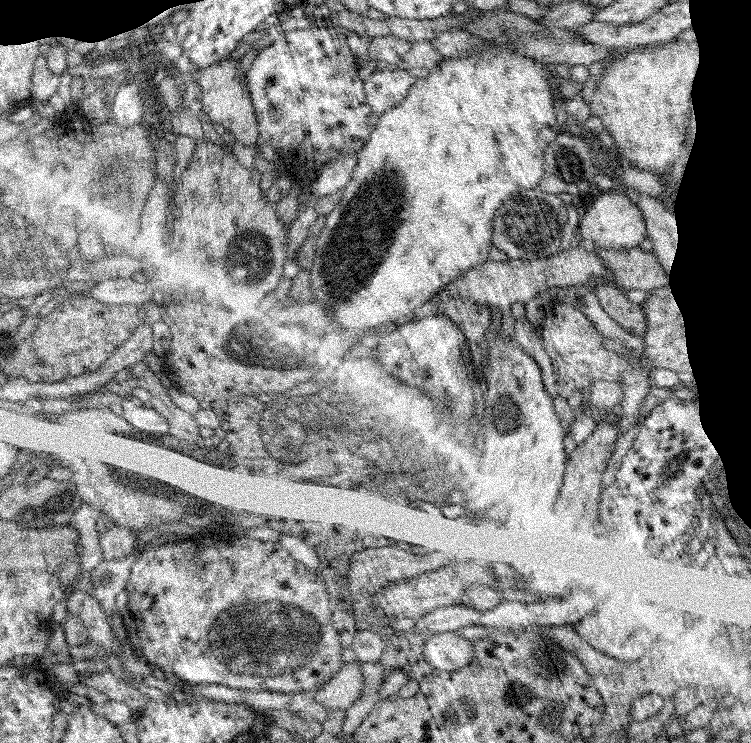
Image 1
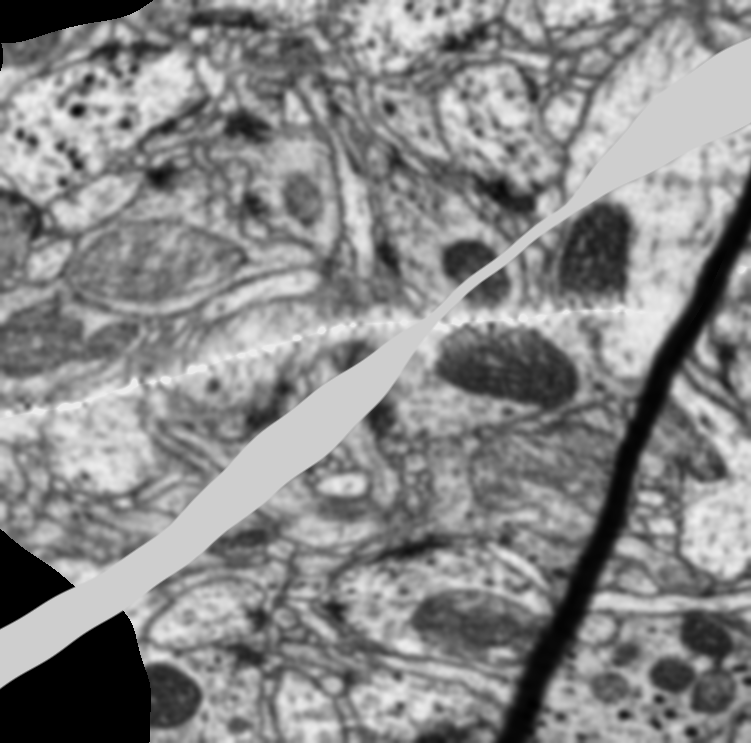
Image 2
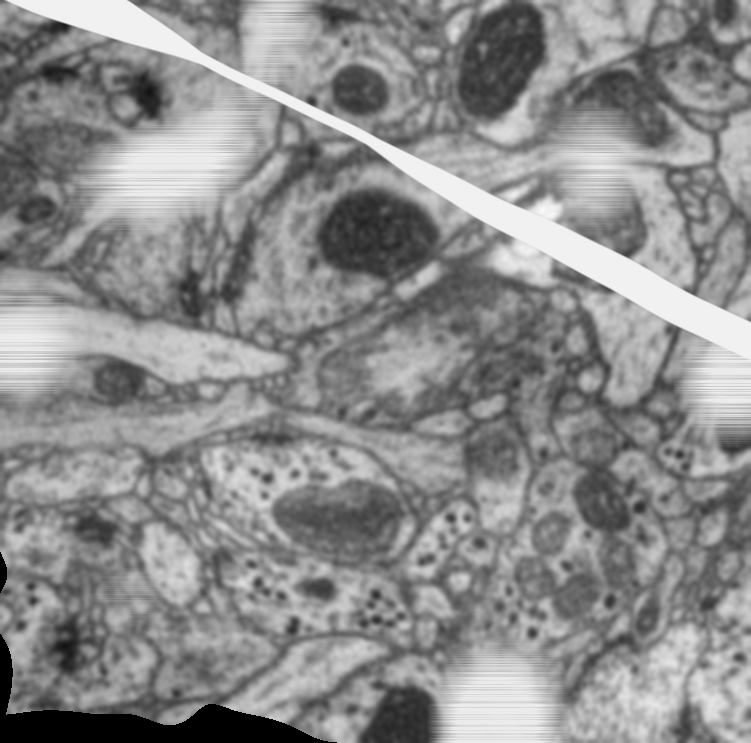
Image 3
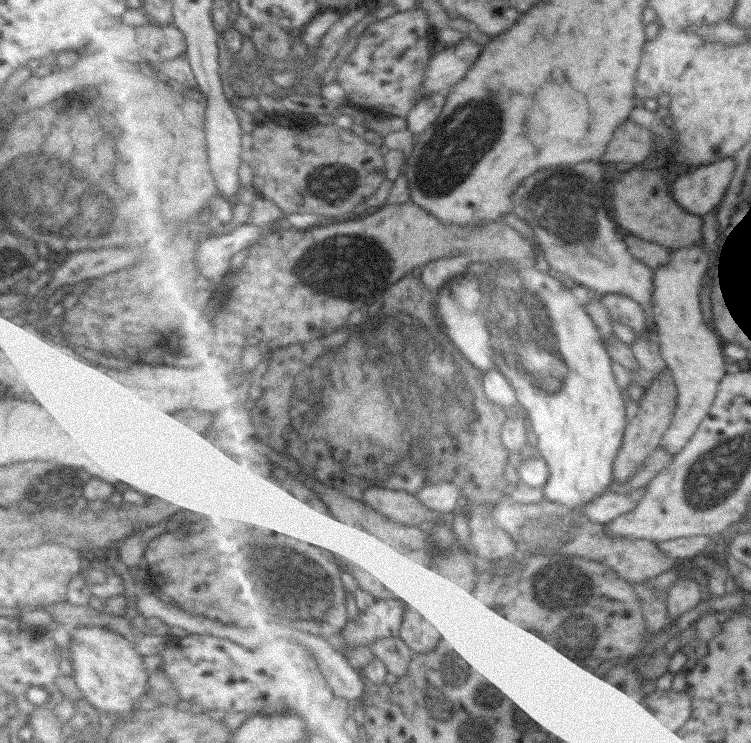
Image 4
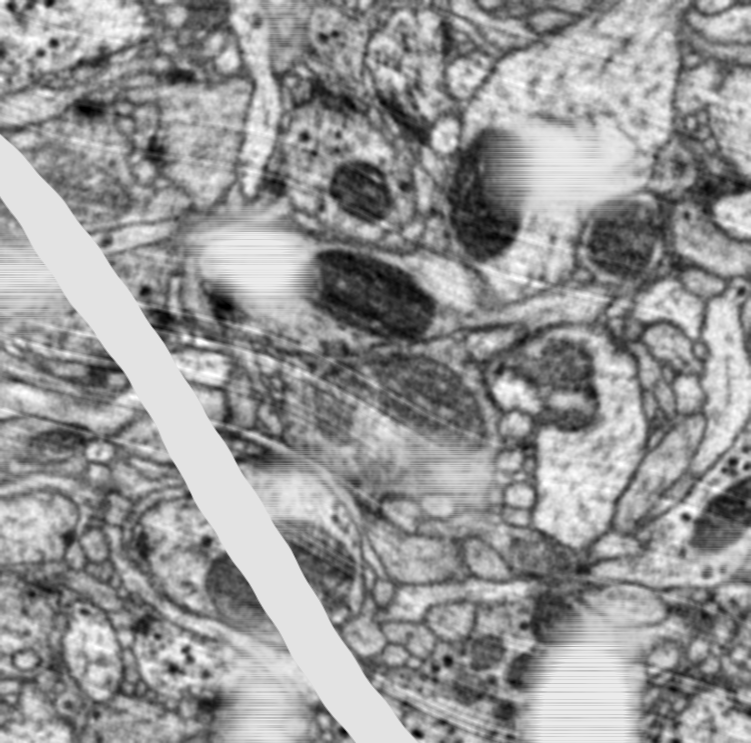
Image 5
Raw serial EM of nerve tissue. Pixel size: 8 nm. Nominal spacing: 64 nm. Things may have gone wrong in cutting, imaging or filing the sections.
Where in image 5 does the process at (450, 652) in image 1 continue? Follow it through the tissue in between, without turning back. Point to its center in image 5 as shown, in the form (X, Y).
(450, 624)

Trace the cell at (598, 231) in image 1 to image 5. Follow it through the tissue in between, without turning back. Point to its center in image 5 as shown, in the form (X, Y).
(742, 215)

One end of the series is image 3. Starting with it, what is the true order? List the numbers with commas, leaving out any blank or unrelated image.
3, 4, 5, 2, 1

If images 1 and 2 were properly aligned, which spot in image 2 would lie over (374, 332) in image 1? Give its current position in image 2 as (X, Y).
(626, 395)

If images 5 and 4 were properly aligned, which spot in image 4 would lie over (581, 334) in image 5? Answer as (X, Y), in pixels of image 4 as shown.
(526, 283)

